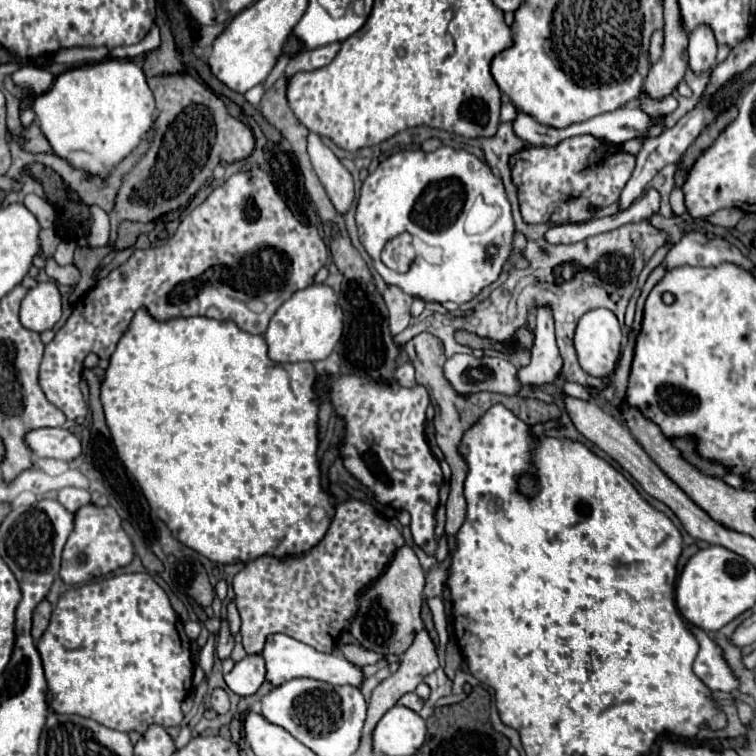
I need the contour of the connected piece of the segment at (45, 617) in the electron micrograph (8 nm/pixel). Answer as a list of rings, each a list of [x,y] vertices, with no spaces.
[[[41,601],[37,607],[35,607],[35,613],[33,613],[33,639],[39,641],[49,625],[49,619],[51,619],[51,605],[49,601]]]

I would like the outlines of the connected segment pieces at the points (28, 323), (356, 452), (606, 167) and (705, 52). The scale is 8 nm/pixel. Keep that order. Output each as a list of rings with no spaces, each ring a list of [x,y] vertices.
[[[53,281],[37,283],[21,303],[21,323],[31,331],[47,331],[61,319],[61,293]]]
[[[343,375],[339,379],[319,377],[319,385],[327,383],[331,391],[331,401],[335,411],[345,419],[345,443],[341,447],[341,457],[345,467],[365,483],[379,503],[391,505],[397,511],[405,509],[411,513],[411,535],[415,545],[419,545],[427,555],[435,555],[435,511],[439,507],[439,489],[443,485],[443,471],[435,459],[427,439],[425,439],[425,413],[431,403],[427,389],[423,385],[401,387],[397,381],[367,381],[357,375]]]
[[[583,135],[565,139],[557,147],[527,147],[525,151],[511,157],[513,183],[519,189],[519,205],[525,223],[563,223],[563,221],[585,221],[591,219],[593,209],[611,205],[619,199],[631,171],[635,169],[635,157],[619,151],[619,147],[603,147],[597,139]]]
[[[699,25],[689,33],[689,65],[695,73],[707,71],[717,65],[717,41],[707,25]]]

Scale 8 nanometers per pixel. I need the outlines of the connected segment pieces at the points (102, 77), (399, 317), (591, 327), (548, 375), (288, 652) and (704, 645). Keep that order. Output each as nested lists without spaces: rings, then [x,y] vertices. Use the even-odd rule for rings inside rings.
[[[107,59],[61,73],[47,93],[35,97],[33,111],[57,157],[85,171],[87,179],[105,181],[145,139],[155,121],[155,99],[135,61]]]
[[[389,285],[383,293],[383,299],[389,309],[389,327],[391,327],[391,333],[395,335],[409,325],[409,307],[413,303],[413,297],[403,293],[399,287]]]
[[[605,307],[587,311],[575,331],[575,349],[581,367],[593,377],[605,377],[615,369],[621,353],[621,325]]]
[[[537,309],[537,327],[535,341],[531,347],[531,363],[519,373],[521,385],[547,385],[553,383],[563,369],[563,357],[559,355],[555,333],[553,333],[553,317],[547,309]]]
[[[269,635],[261,655],[265,657],[265,663],[267,663],[267,681],[271,681],[273,685],[283,685],[295,677],[309,677],[331,685],[351,685],[351,687],[361,687],[365,681],[363,669],[347,661],[341,653],[321,653],[287,635]]]
[[[691,625],[691,633],[699,641],[699,655],[693,663],[695,675],[711,689],[731,693],[739,687],[739,679],[735,677],[733,669],[729,667],[727,659],[723,657],[723,649],[701,629]]]

